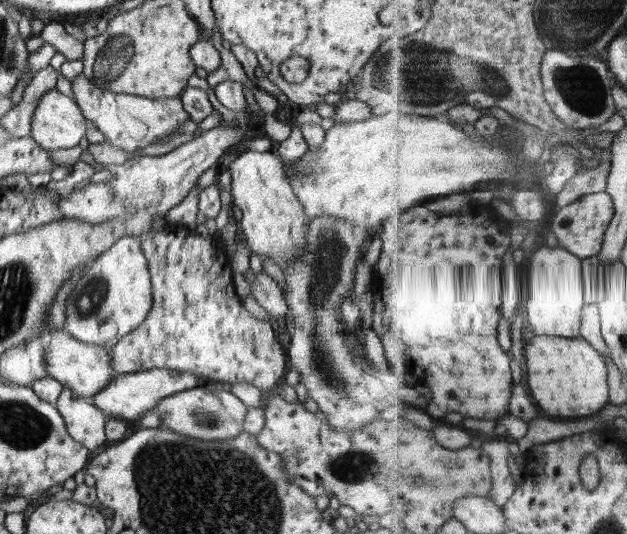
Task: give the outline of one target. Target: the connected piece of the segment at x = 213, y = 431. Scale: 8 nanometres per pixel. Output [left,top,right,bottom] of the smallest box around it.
[153,385,248,440]

